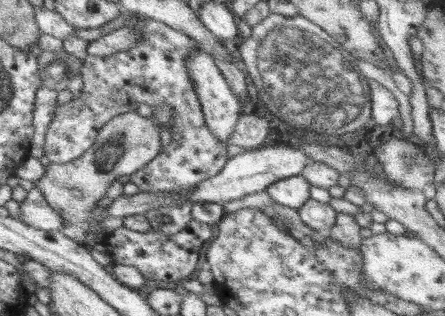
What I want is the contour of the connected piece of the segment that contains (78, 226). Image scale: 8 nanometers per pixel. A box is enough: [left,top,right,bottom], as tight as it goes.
[34,105,175,251]

